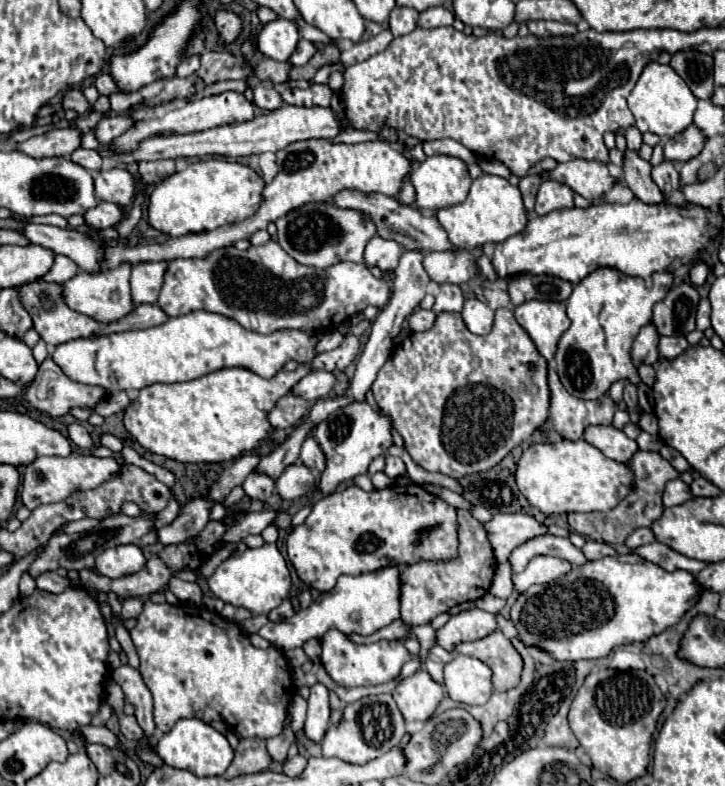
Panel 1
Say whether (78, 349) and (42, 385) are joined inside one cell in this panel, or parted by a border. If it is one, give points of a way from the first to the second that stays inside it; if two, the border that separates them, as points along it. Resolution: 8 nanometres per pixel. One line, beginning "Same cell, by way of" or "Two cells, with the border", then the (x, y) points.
Two cells, with the border (49, 356), (72, 381), (102, 386), (109, 395)

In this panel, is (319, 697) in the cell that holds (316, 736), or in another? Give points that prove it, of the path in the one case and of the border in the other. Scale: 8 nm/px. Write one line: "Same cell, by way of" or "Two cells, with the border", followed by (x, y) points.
Same cell, by way of (314, 717)

